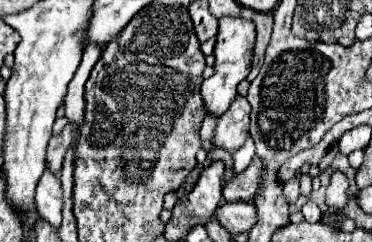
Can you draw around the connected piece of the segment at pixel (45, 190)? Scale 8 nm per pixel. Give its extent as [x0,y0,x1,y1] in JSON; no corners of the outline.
[35,170,63,226]

